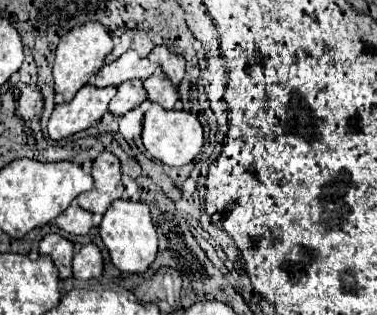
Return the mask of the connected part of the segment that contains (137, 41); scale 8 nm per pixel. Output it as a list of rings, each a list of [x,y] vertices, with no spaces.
[[[131,29],[131,31],[125,31],[121,37],[119,37],[119,43],[115,45],[115,49],[107,55],[107,63],[115,61],[121,53],[125,53],[127,49],[133,49],[137,51],[141,57],[147,57],[151,51],[153,51],[153,43],[151,39],[145,35],[145,31],[137,31],[137,29]]]

